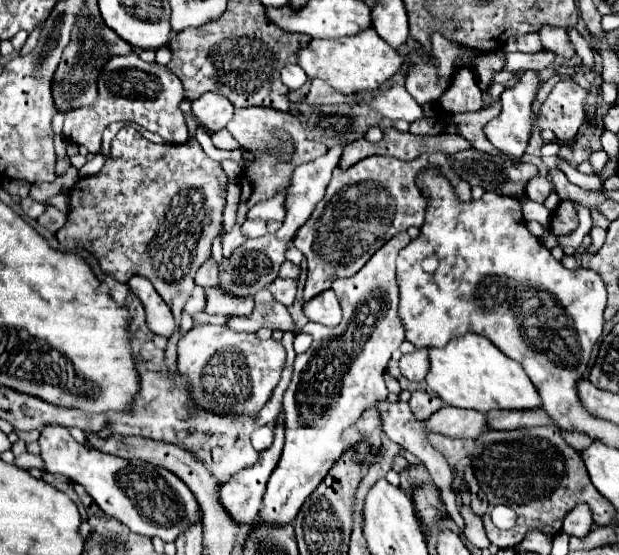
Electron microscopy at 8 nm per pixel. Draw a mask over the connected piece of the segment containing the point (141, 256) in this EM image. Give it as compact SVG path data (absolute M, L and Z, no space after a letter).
M123 126L123 128L117 132L117 136L113 138L113 142L111 142L109 158L105 160L105 166L101 168L101 172L95 174L95 176L79 178L79 180L69 188L69 206L71 206L71 212L69 212L69 218L67 218L65 226L57 232L57 240L59 240L59 244L61 244L63 248L67 248L67 250L85 248L87 252L91 252L91 254L99 260L101 268L103 268L107 274L111 274L117 282L123 282L123 284L125 284L131 276L143 276L143 278L151 280L151 284L155 286L157 294L167 302L167 306L171 308L171 312L173 312L173 316L175 316L175 322L179 324L183 306L185 306L187 298L191 296L191 292L193 292L193 288L195 288L195 282L193 282L195 272L203 266L205 258L209 258L209 254L211 254L211 242L213 242L213 238L215 238L217 232L219 232L219 222L223 220L223 208L225 208L225 200L223 200L225 186L227 186L227 176L225 176L221 164L215 162L215 160L211 160L211 158L203 152L203 148L199 146L197 140L189 138L185 144L163 146L163 144L153 144L153 142L145 140L133 126Z

